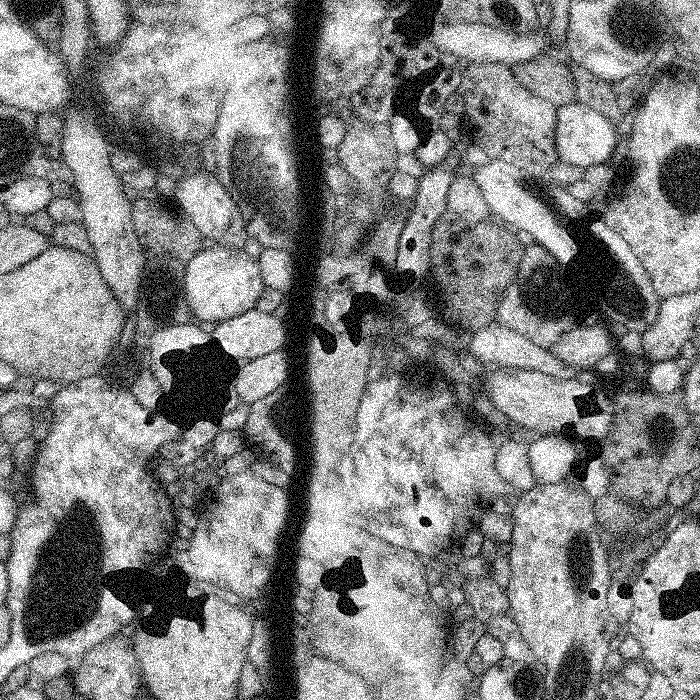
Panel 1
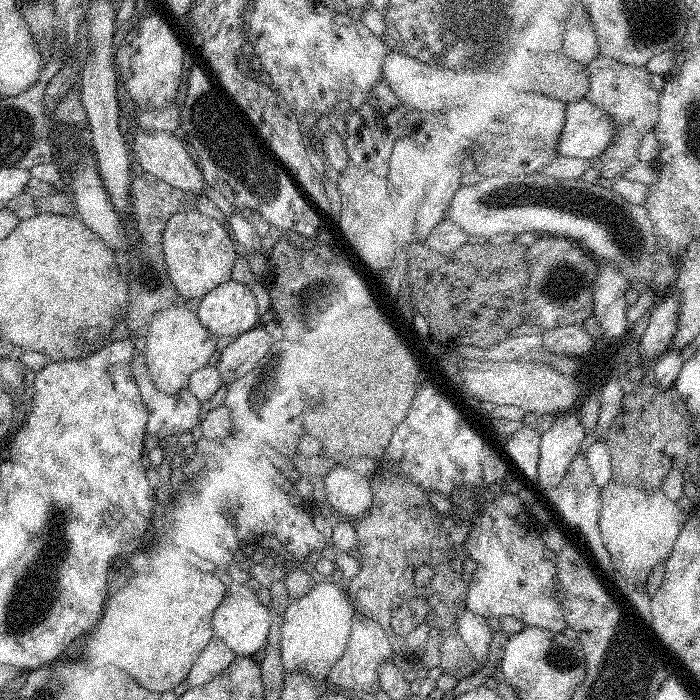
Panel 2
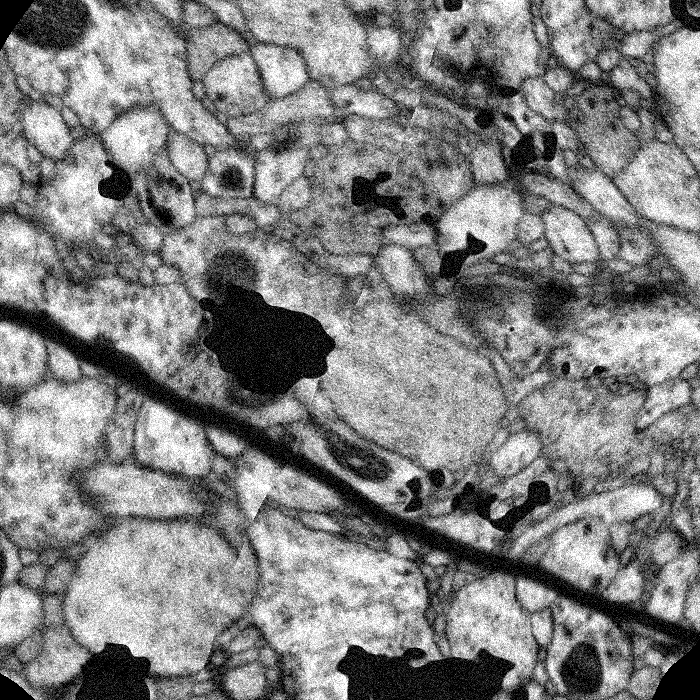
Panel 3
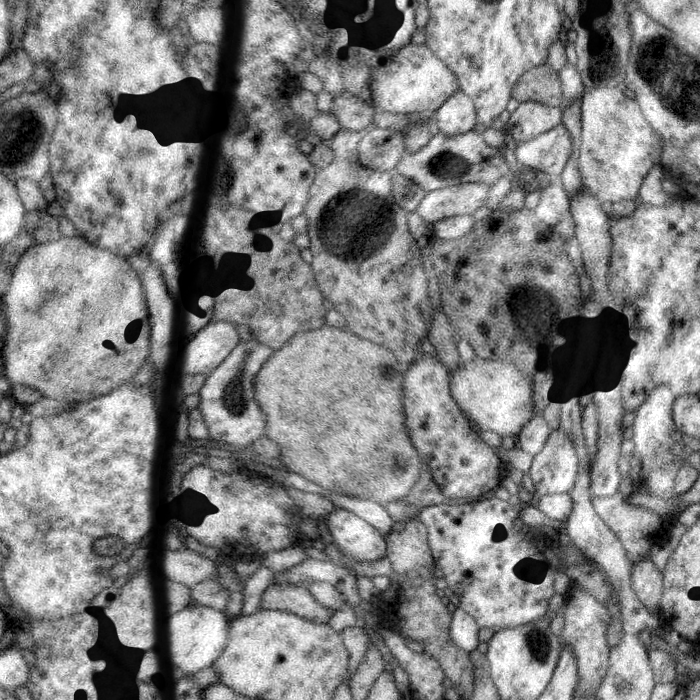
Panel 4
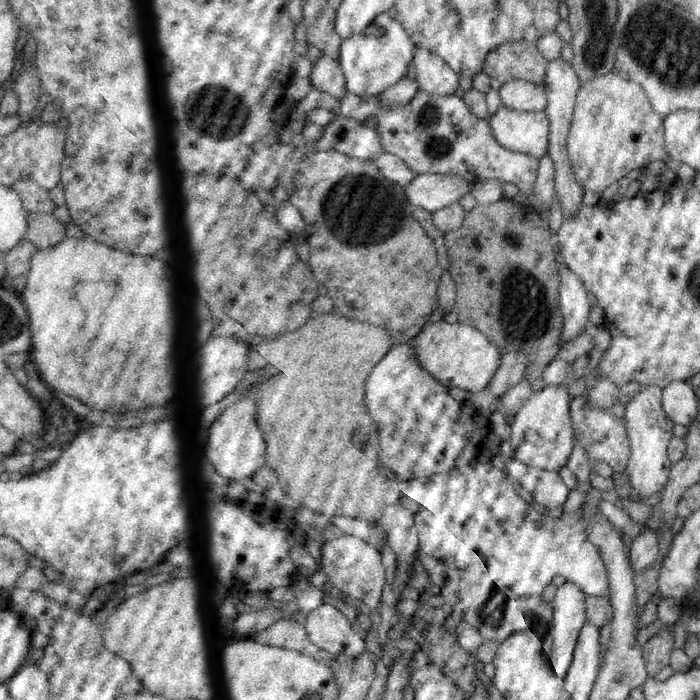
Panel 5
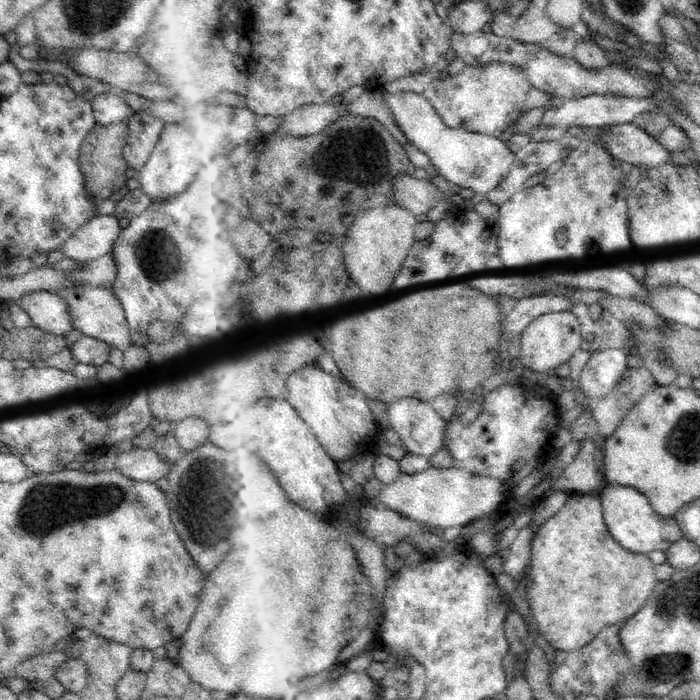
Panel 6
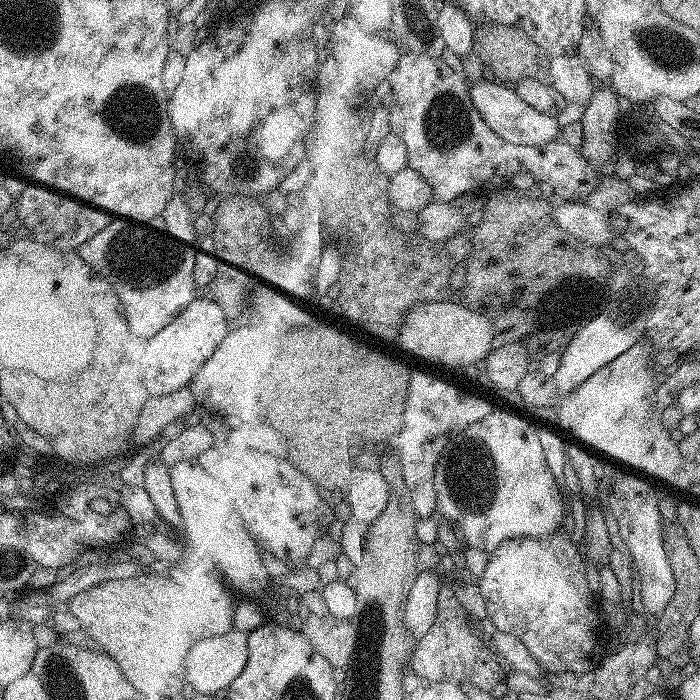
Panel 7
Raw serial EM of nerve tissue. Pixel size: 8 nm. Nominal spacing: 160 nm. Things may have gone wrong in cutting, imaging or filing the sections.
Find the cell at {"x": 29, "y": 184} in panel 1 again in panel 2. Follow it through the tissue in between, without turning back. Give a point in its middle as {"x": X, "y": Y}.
{"x": 1, "y": 185}

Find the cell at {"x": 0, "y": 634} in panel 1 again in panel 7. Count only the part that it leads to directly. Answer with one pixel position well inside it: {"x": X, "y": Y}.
{"x": 6, "y": 655}

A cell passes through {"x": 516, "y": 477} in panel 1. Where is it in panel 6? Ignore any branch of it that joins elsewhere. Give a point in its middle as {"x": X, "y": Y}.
{"x": 477, "y": 161}

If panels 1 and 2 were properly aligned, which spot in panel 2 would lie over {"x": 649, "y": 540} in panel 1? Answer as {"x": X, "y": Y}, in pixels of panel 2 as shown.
{"x": 655, "y": 559}

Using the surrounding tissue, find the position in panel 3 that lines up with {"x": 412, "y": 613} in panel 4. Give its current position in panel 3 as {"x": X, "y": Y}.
{"x": 614, "y": 427}

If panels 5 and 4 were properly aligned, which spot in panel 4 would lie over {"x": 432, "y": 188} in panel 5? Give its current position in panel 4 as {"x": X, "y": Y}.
{"x": 432, "y": 203}

